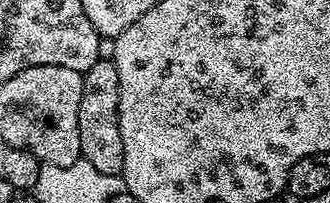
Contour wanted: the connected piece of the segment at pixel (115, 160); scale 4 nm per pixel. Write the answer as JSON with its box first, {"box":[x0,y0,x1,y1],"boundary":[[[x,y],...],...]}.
{"box":[78,56,124,175],"boundary":[[[101,56],[83,75],[82,104],[78,104],[78,132],[80,133],[80,157],[94,164],[98,172],[123,175],[124,153],[120,131],[120,89],[118,68],[111,57]]]}

